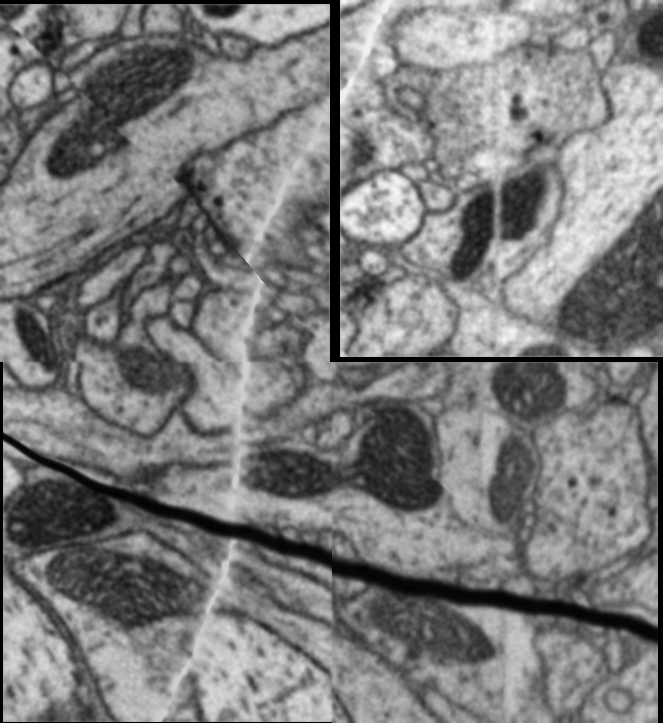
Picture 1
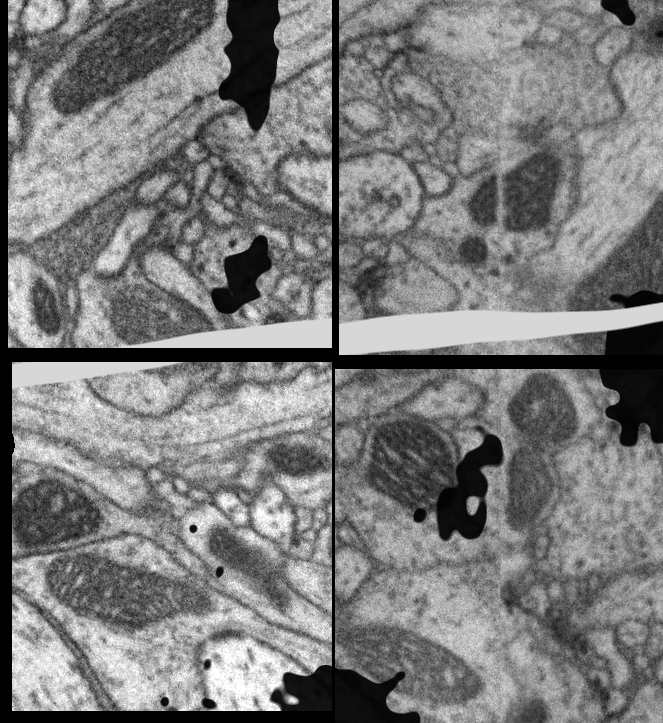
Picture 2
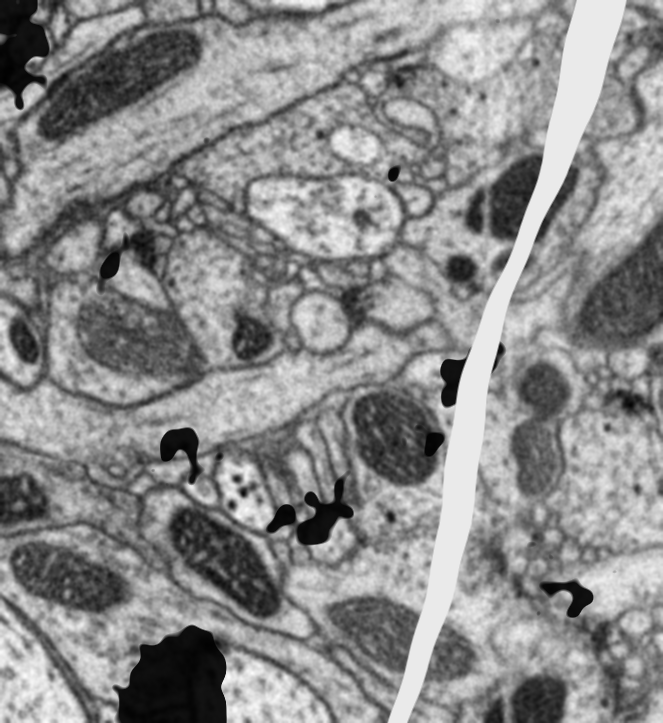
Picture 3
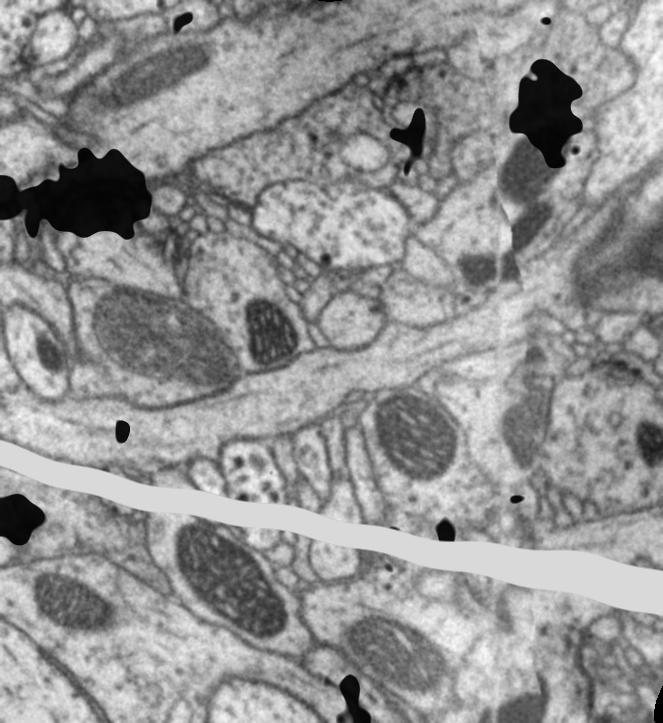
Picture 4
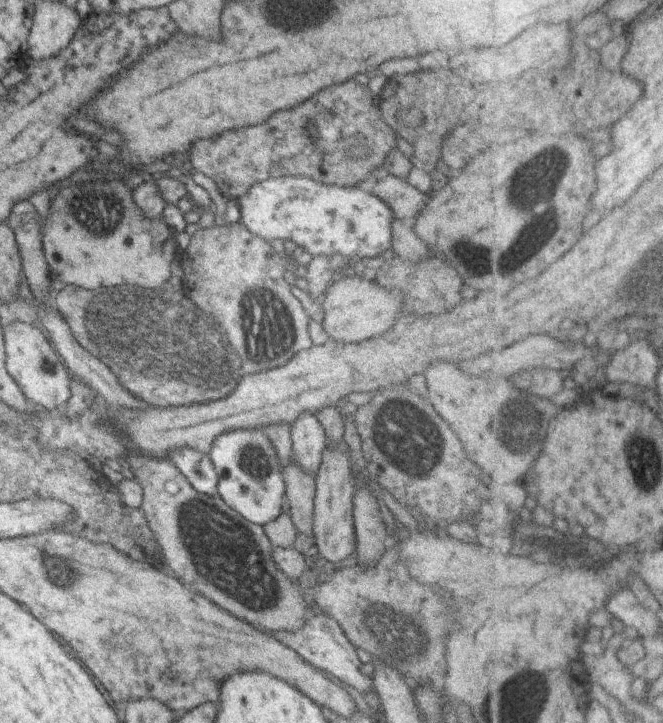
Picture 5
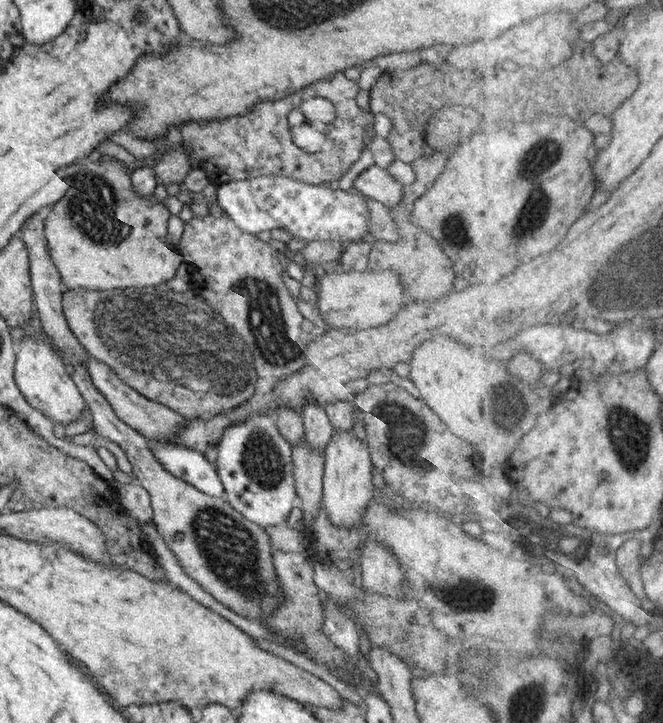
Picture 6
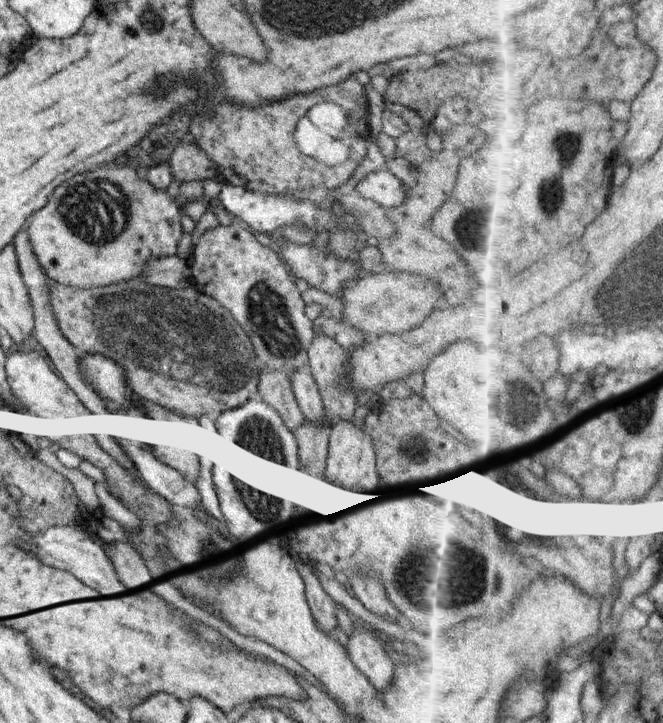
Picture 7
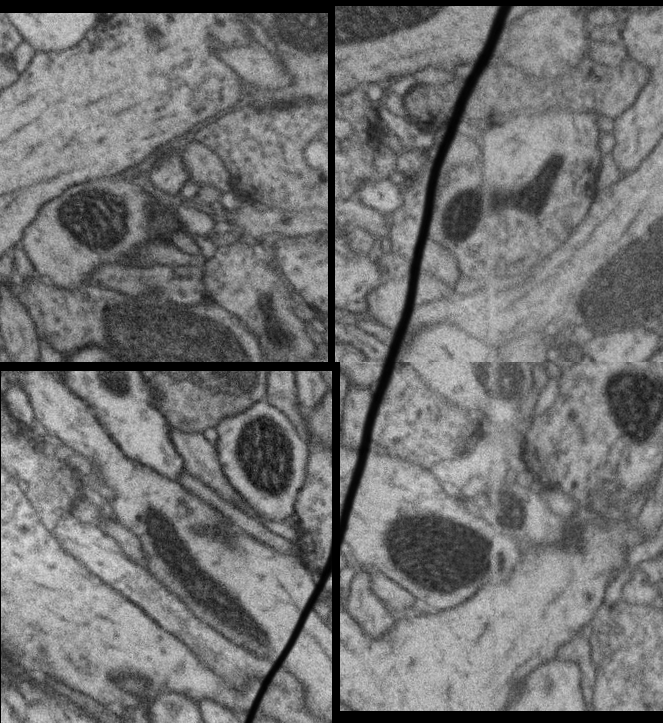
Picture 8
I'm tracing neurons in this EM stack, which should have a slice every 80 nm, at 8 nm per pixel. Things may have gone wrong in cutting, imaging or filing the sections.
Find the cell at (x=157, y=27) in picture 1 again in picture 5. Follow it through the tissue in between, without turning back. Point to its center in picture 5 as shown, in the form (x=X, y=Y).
(x=197, y=13)

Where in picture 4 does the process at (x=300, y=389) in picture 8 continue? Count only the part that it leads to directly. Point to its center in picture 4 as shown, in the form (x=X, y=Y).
(x=310, y=453)

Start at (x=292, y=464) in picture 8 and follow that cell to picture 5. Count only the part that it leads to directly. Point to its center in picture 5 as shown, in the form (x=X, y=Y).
(x=250, y=481)

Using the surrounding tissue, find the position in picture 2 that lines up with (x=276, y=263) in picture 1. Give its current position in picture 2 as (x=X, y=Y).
(x=292, y=237)

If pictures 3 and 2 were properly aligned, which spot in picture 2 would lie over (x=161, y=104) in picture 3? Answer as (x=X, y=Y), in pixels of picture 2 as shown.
(x=178, y=68)

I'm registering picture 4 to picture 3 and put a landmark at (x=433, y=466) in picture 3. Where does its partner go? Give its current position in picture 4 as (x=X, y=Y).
(x=453, y=464)

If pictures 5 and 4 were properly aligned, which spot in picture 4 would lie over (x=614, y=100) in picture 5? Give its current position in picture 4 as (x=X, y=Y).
(x=616, y=73)

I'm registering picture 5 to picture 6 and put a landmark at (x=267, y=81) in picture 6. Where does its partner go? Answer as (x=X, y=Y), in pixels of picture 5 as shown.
(x=276, y=88)

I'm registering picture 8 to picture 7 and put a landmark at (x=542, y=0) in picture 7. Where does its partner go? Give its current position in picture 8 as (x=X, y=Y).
(x=524, y=19)

